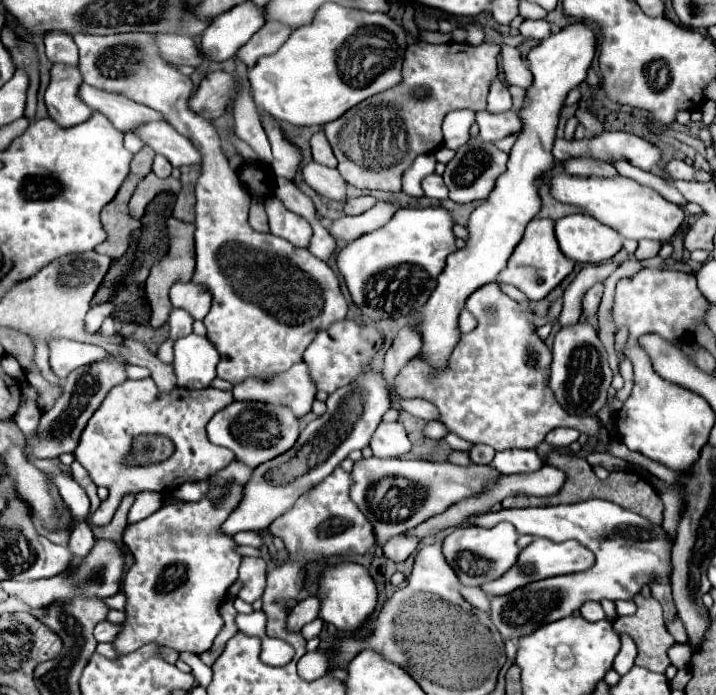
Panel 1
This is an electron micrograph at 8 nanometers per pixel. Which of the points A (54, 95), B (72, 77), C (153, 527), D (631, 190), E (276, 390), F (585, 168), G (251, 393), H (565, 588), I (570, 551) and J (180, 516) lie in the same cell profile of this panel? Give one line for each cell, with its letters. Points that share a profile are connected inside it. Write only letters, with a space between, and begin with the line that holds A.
A B
C J
D
E G
F
H
I

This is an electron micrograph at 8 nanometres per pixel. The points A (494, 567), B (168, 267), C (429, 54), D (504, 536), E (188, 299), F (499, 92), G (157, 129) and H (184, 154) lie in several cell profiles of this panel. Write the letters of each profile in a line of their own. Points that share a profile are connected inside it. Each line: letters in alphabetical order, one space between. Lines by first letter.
A D
B
C
E
F
G H

